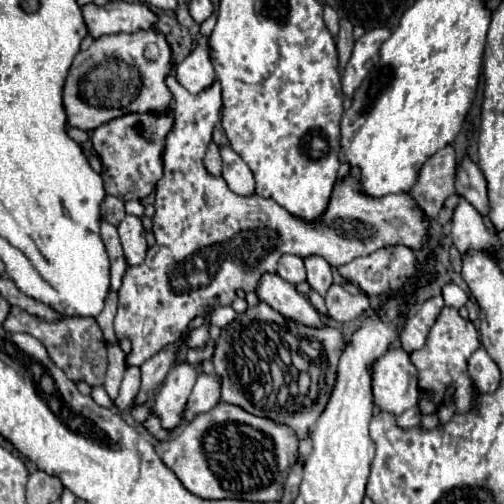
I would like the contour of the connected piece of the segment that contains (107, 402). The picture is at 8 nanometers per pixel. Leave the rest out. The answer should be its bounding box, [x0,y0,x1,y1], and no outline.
[92,386,112,408]

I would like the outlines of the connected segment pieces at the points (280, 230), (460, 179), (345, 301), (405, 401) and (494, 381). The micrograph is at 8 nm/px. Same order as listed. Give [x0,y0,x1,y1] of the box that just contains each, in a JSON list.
[[114,76,428,366],[456,158,488,214],[326,284,370,322],[370,348,420,416],[468,348,500,394]]

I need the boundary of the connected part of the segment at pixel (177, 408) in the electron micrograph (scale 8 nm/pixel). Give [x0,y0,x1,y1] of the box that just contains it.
[154,362,198,434]

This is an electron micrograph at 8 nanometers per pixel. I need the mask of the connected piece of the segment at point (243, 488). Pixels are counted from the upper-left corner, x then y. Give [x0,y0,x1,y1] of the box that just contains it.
[160,402,298,502]

